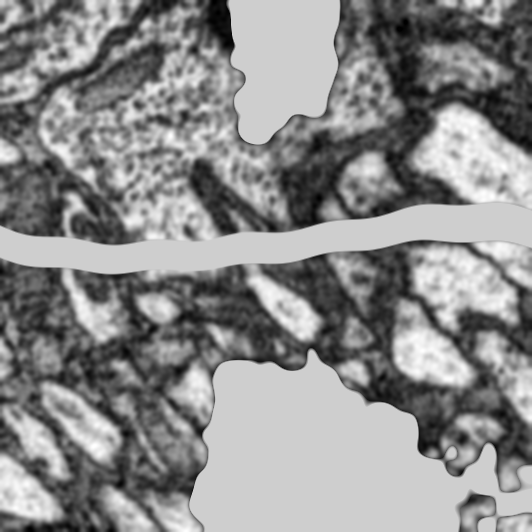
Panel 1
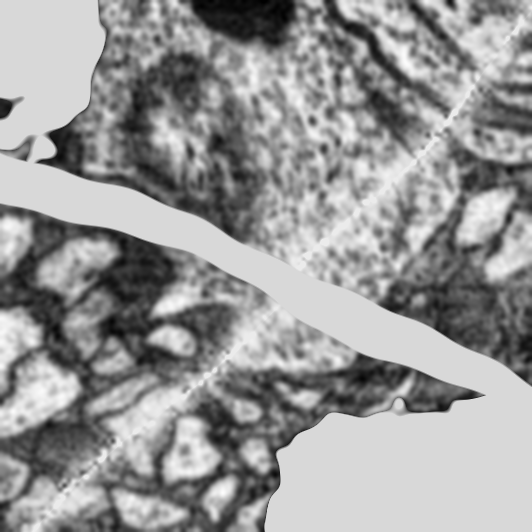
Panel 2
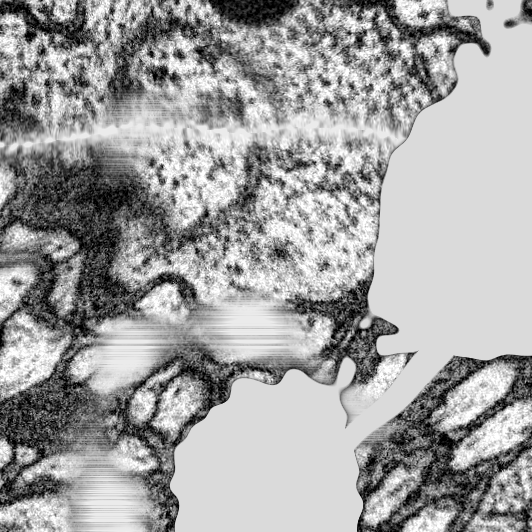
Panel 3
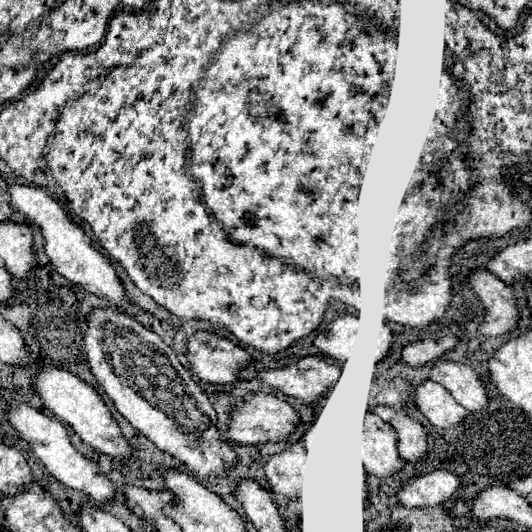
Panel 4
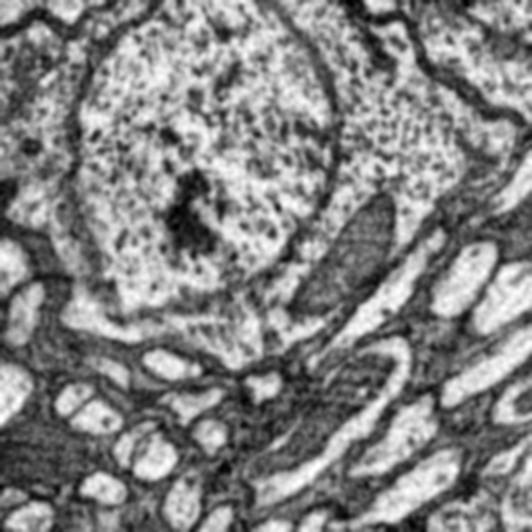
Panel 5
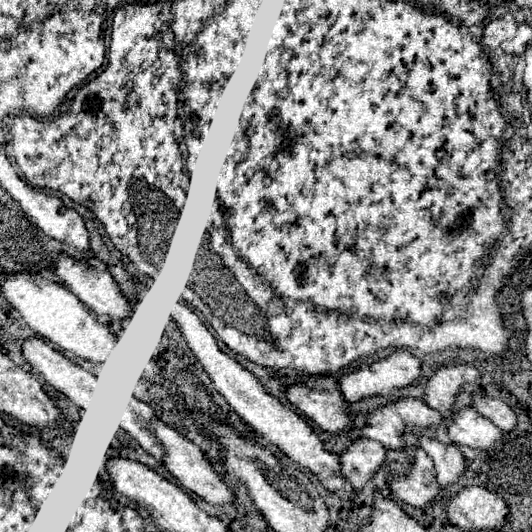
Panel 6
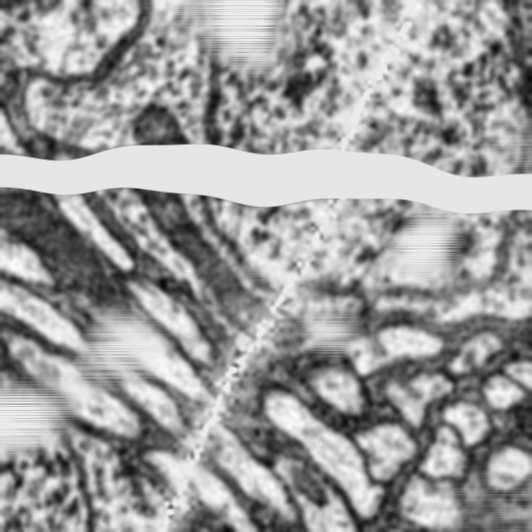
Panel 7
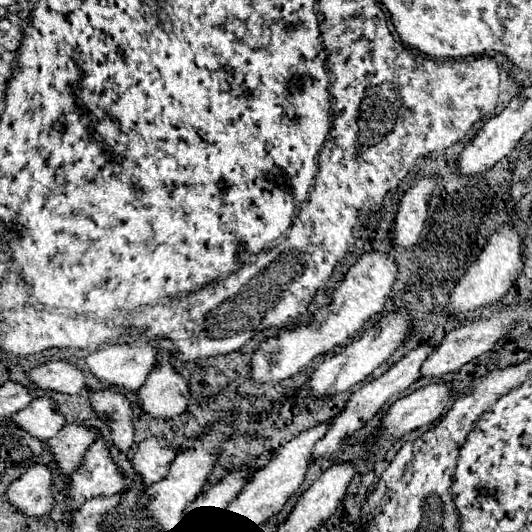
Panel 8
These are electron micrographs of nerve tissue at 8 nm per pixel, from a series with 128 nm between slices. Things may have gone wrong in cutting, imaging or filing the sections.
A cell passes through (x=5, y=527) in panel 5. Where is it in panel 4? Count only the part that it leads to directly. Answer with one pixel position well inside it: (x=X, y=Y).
(x=497, y=502)

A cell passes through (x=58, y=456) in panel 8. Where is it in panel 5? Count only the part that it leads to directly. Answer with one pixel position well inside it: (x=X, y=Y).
(x=120, y=451)

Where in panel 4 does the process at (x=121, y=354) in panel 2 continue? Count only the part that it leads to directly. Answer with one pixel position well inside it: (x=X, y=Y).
(x=416, y=355)

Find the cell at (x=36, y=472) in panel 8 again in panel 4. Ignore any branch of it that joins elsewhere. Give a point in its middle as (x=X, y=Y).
(x=433, y=489)

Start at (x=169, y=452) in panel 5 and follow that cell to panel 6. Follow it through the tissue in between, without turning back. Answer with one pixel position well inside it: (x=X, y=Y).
(x=420, y=488)

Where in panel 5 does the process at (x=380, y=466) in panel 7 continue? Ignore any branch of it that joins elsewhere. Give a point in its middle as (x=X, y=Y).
(x=209, y=434)

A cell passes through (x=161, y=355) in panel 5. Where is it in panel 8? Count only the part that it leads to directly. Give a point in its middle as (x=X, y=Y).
(x=121, y=366)

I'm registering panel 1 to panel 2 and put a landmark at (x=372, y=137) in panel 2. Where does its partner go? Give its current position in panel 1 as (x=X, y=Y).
(x=136, y=107)

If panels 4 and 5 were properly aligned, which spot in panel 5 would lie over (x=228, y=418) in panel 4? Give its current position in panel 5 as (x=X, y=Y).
(x=280, y=421)

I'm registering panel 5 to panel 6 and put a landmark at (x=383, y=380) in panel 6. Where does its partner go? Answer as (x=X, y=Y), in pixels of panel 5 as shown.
(x=165, y=383)

